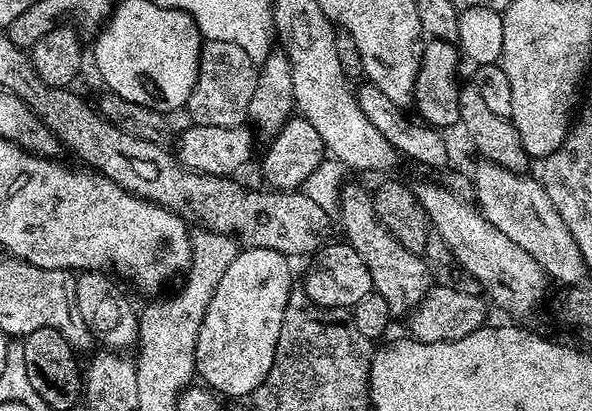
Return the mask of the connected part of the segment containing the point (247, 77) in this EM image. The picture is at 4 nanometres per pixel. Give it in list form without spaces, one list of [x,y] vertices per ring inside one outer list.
[[[205,40],[198,62],[196,85],[184,108],[190,114],[189,122],[195,127],[241,127],[248,119],[248,101],[252,101],[252,92],[256,90],[258,67],[232,41]]]

